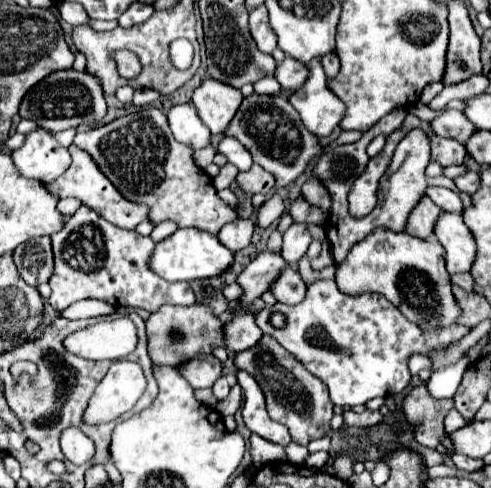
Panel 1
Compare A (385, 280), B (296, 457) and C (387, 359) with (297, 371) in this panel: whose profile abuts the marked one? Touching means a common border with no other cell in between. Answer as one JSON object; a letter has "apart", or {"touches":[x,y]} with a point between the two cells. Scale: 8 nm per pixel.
{"A":"apart","B":{"touches":[299,443]},"C":{"touches":[302,364]}}

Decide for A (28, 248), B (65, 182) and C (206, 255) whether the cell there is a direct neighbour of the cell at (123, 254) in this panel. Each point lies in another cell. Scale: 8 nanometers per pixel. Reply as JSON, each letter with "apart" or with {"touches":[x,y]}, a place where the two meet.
{"A":{"touches":[52,259]},"B":{"touches":[106,219]},"C":{"touches":[159,275]}}

